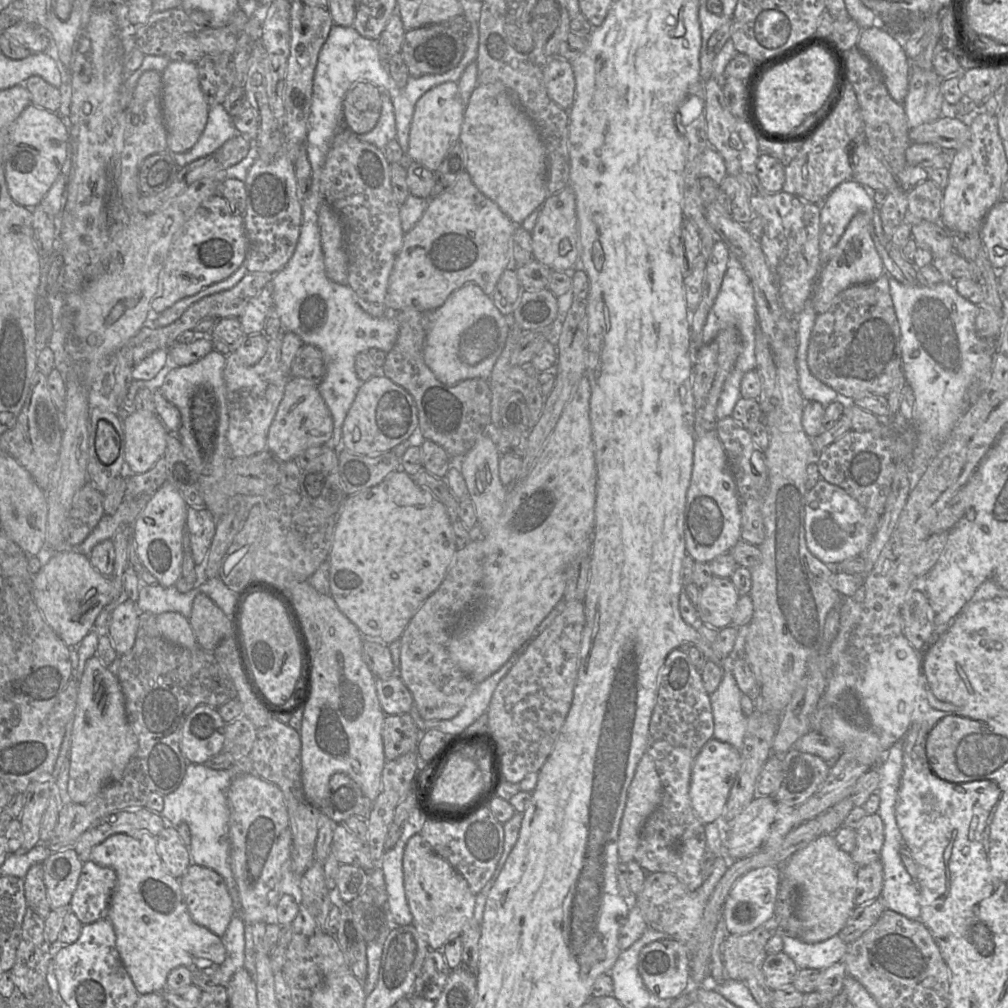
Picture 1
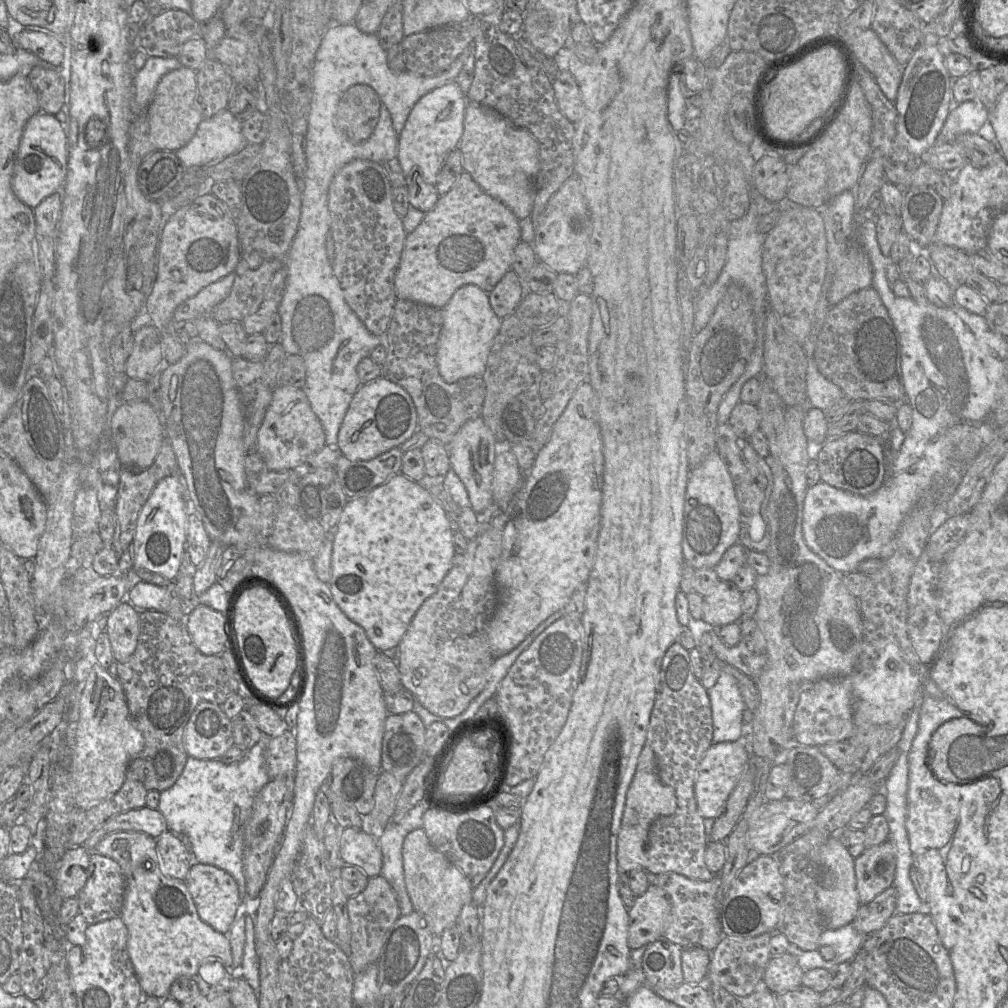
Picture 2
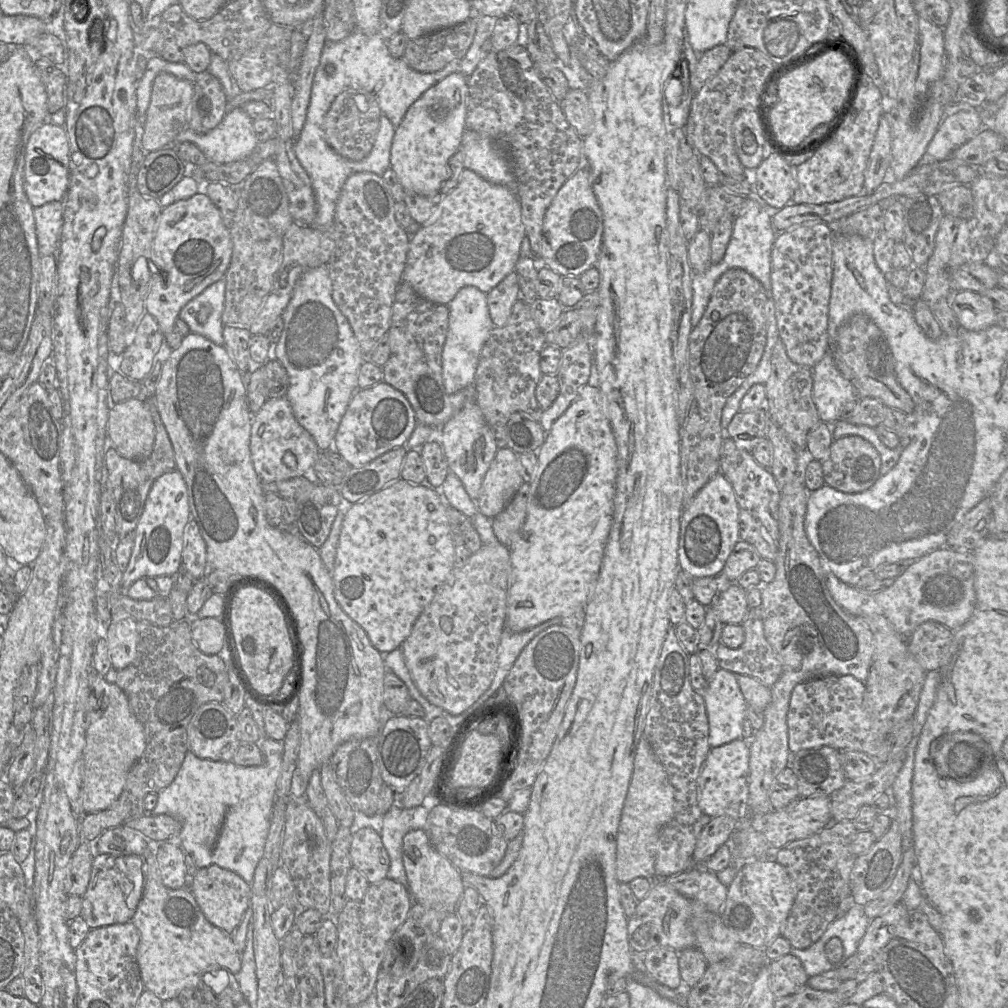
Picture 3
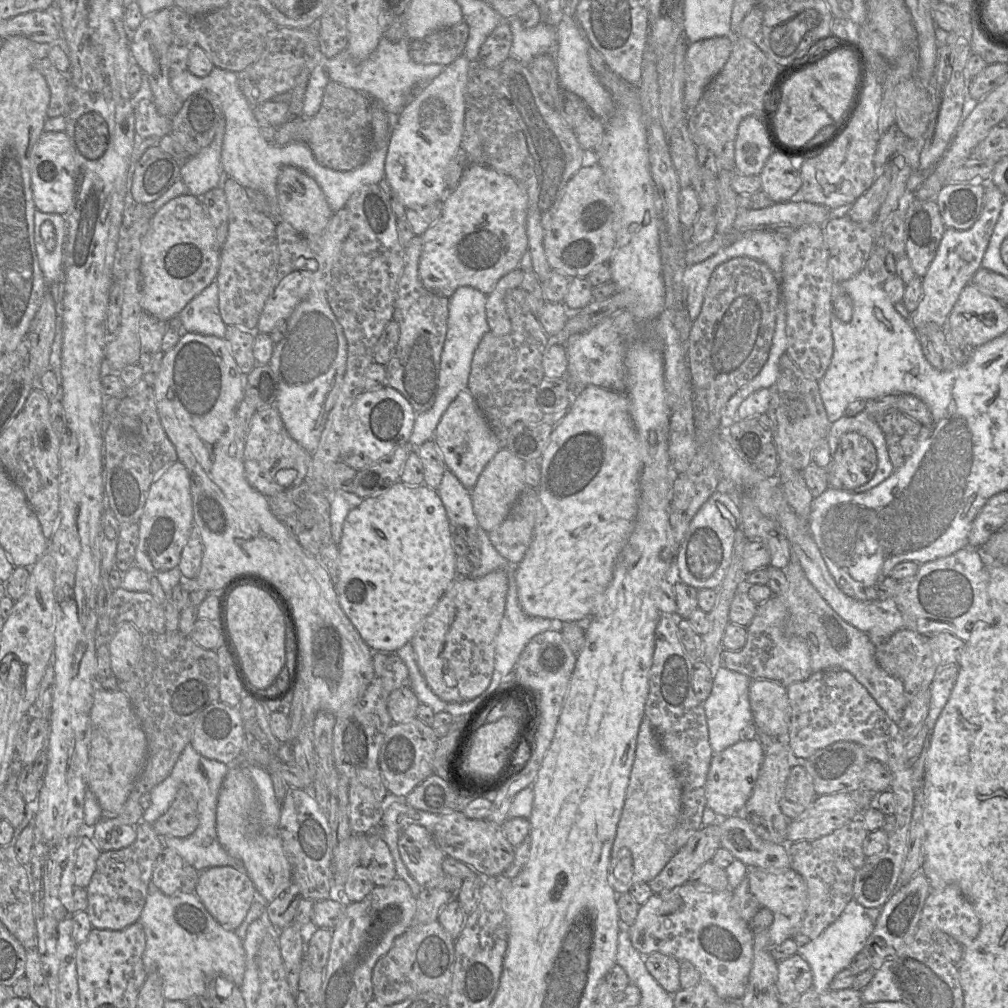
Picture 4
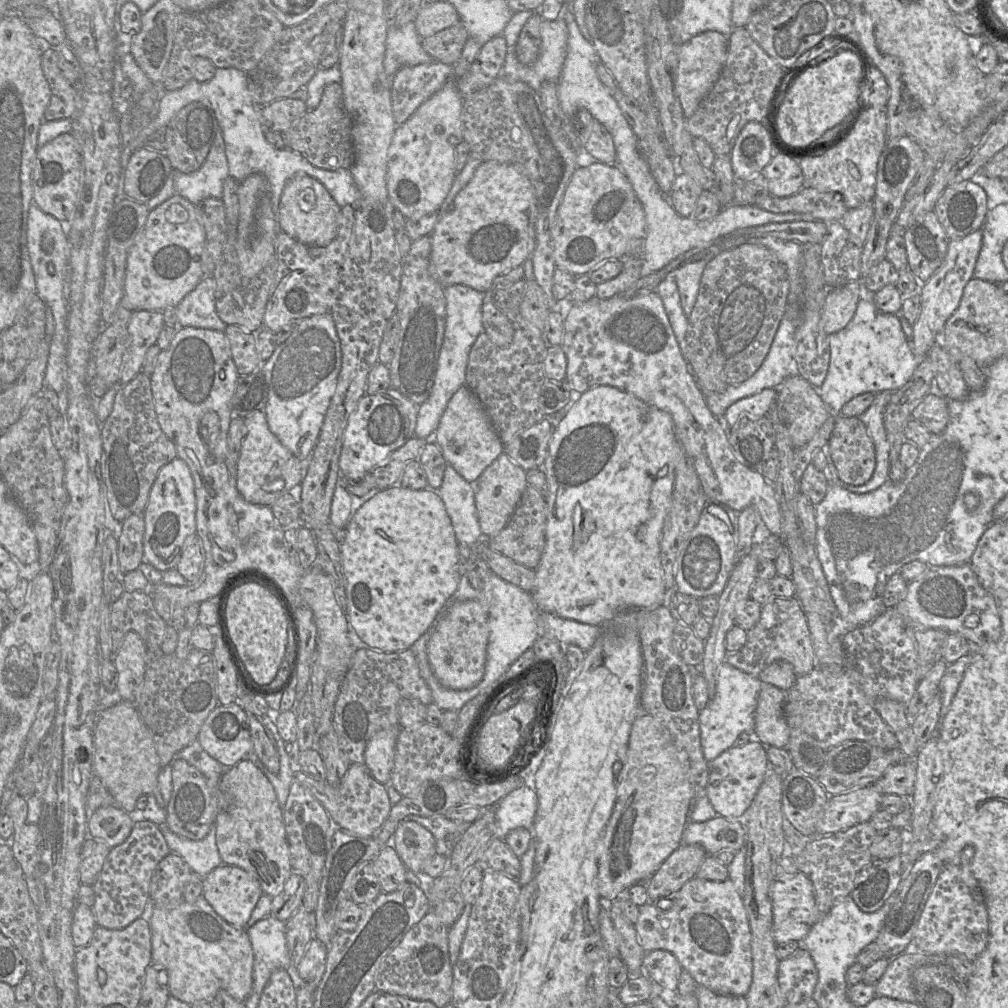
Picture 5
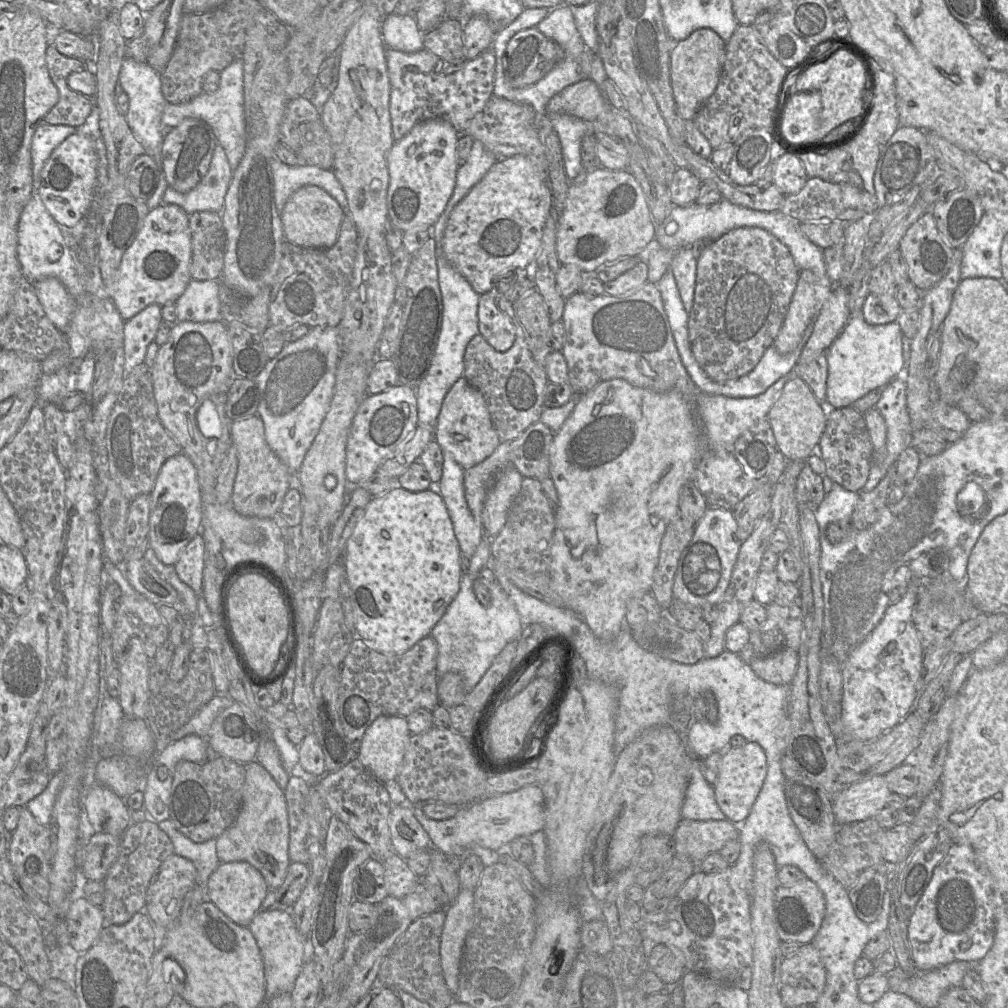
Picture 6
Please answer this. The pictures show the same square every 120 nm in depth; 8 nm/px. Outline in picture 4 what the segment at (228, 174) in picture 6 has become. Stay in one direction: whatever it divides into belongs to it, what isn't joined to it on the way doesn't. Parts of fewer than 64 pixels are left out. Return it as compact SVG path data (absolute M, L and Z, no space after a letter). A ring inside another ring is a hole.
M222 115L211 143L181 164L180 177L190 194L202 196L208 190L222 184L224 171L221 152L225 129L226 122Z

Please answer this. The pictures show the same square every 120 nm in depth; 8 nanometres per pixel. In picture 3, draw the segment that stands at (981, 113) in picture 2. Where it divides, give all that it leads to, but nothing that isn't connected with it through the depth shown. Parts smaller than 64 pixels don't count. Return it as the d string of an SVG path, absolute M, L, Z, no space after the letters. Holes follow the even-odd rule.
M977 108L945 115L918 165L950 157L954 150L980 133L981 125L982 120Z

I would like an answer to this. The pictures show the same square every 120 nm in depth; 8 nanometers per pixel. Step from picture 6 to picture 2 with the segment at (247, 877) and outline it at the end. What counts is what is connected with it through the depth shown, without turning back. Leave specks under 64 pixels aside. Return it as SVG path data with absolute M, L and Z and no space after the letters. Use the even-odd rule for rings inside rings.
M196 863L190 866L185 883L200 919L216 931L226 934L242 902L235 879L228 872L216 866Z

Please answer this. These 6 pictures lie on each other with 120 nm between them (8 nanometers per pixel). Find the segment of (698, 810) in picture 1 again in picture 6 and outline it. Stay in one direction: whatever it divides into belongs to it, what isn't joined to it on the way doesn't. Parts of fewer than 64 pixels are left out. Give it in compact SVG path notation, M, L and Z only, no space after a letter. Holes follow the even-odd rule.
M756 742L740 747L728 747L722 753L718 779L713 786L718 806L732 823L745 821L754 805L767 775L767 757Z

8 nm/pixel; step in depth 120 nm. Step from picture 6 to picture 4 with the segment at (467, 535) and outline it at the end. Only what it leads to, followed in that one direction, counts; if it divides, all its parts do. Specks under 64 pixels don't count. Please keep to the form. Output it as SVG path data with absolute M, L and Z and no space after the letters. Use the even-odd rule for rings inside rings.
M446 469L437 493L442 501L452 528L479 528L473 510L471 490L459 481L452 471Z

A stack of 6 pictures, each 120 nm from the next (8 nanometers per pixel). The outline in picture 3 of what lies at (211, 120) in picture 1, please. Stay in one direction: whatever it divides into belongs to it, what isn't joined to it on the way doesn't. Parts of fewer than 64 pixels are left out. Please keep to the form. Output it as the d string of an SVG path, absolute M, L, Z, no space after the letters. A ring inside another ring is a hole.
M242 107L225 113L222 121L207 133L184 128L175 138L176 146L189 141L199 147L208 161L226 164L246 158L258 144L251 119Z

